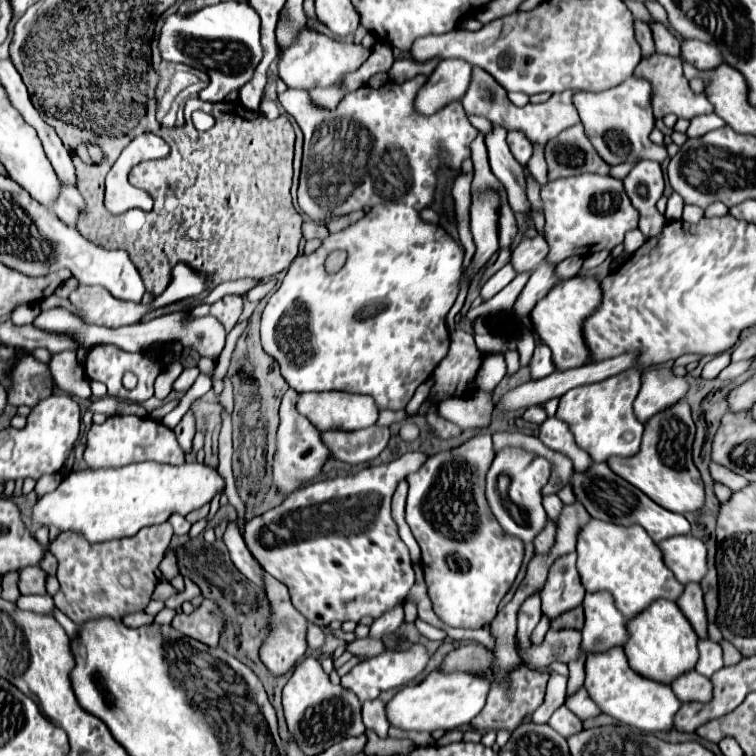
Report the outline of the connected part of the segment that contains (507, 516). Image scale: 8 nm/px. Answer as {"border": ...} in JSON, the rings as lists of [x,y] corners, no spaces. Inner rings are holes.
{"border":[[[510,448],[510,450],[502,450],[496,454],[488,476],[486,476],[486,498],[488,504],[492,508],[492,514],[496,516],[496,520],[500,522],[500,526],[506,530],[506,534],[522,540],[524,544],[534,542],[534,538],[542,532],[542,528],[546,526],[546,512],[542,508],[542,486],[548,482],[550,476],[550,464],[544,458],[538,458],[530,452],[524,452],[522,448]],[[498,476],[508,476],[510,486],[508,492],[504,496],[500,496],[498,492]]]}

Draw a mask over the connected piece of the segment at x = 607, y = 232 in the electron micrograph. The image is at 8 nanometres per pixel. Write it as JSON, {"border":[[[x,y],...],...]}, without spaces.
{"border":[[[580,174],[548,182],[540,190],[544,202],[544,238],[550,246],[546,262],[556,264],[568,256],[590,256],[598,250],[612,250],[628,230],[638,226],[638,210],[632,206],[620,180],[598,174]]]}

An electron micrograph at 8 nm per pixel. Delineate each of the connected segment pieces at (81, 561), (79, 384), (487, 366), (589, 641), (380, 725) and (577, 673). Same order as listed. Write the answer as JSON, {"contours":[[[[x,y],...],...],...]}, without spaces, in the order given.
{"contours":[[[[168,522],[142,528],[136,536],[124,540],[110,540],[100,544],[90,544],[82,534],[62,532],[50,550],[58,558],[56,578],[60,590],[54,596],[54,604],[76,624],[98,616],[110,616],[122,620],[126,614],[142,612],[152,600],[152,592],[158,584],[154,570],[164,558],[166,548],[172,540],[172,526]]],[[[58,352],[50,360],[50,370],[56,380],[56,386],[72,396],[90,398],[92,395],[90,380],[86,378],[82,366],[78,366],[76,352]]],[[[490,352],[486,358],[484,358],[484,364],[476,376],[476,386],[480,390],[486,390],[486,392],[492,392],[496,388],[496,384],[504,378],[506,374],[506,360],[504,360],[504,354],[502,352]]],[[[604,590],[586,592],[582,608],[586,618],[582,628],[584,652],[606,652],[626,642],[626,618],[616,610],[610,594]]],[[[372,700],[372,702],[366,702],[362,706],[364,726],[366,726],[366,730],[372,730],[378,738],[388,736],[388,720],[384,714],[384,706],[386,704],[382,700]]],[[[582,654],[582,658],[578,658],[576,662],[570,662],[570,680],[568,680],[568,688],[566,688],[566,698],[570,698],[570,694],[574,694],[582,684],[584,684],[584,658],[586,654]]]]}

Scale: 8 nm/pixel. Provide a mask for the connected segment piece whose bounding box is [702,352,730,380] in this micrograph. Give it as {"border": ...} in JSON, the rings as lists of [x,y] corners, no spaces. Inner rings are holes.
{"border":[[[722,352],[722,354],[714,356],[714,358],[704,366],[704,370],[702,370],[702,378],[706,378],[706,380],[716,378],[728,364],[730,364],[730,352]]]}

